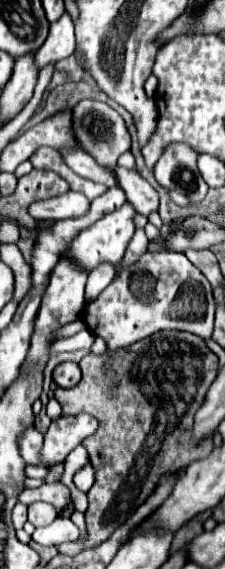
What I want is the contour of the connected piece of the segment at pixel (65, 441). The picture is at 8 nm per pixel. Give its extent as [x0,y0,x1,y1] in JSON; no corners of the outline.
[43,412,99,462]

